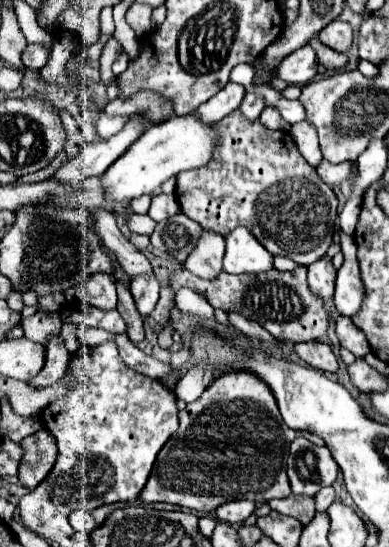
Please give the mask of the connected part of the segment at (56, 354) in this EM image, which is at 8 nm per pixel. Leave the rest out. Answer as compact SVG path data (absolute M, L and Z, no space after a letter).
M52 337L48 347L46 347L46 365L44 369L36 375L36 379L30 379L32 387L48 387L56 381L60 381L60 377L64 375L64 371L70 365L70 353L64 347L62 337Z

